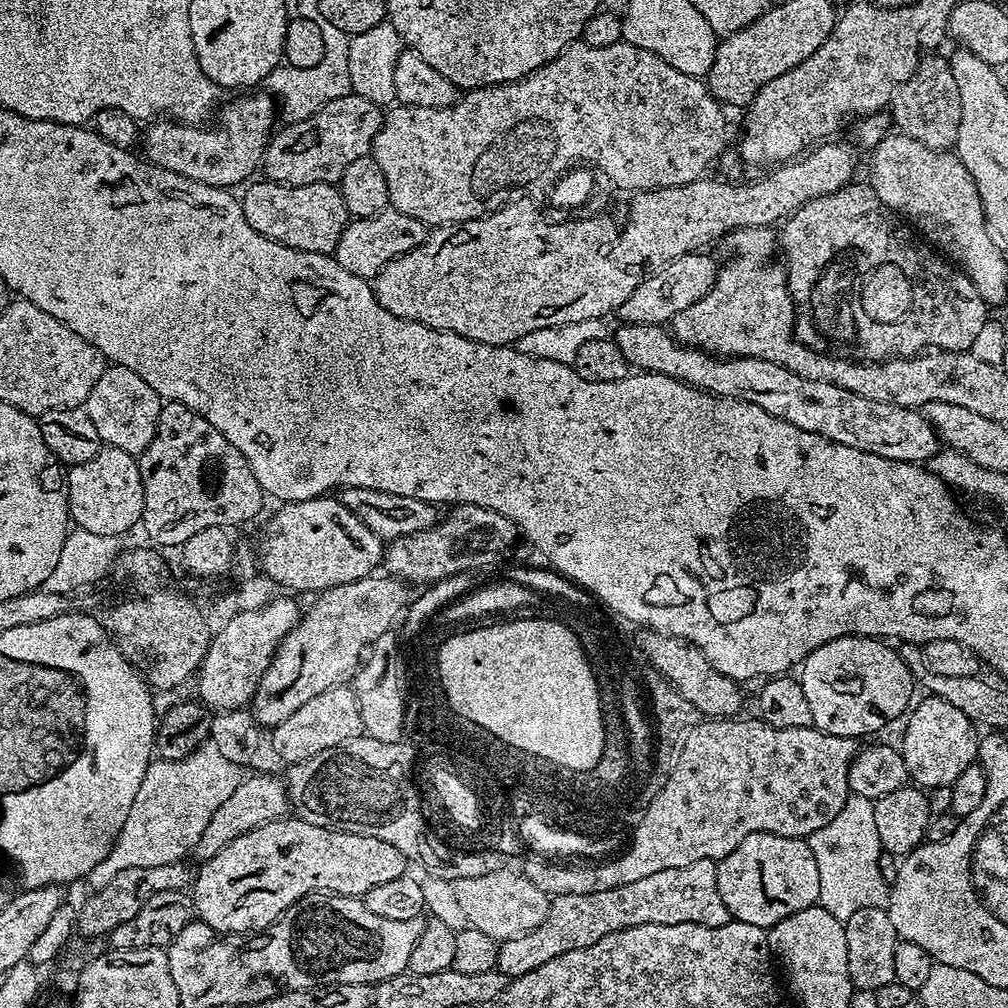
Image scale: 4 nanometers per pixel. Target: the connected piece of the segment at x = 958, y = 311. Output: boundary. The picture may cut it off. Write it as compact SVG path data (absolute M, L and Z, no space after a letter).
M853 182L845 186L845 188L839 188L834 190L834 194L826 194L822 198L814 198L810 202L806 202L801 206L794 215L788 217L788 219L783 223L782 229L784 228L784 233L781 231L778 236L778 244L782 249L783 259L786 261L786 271L788 273L788 289L792 293L792 299L795 302L796 307L796 324L794 327L795 333L801 343L804 343L806 347L812 348L815 352L823 353L825 351L824 340L828 344L840 344L843 340L857 340L860 344L865 344L872 352L877 352L877 357L880 358L907 358L909 356L921 355L925 350L939 350L941 352L967 352L972 347L974 338L978 338L978 333L981 332L982 326L986 326L986 322L990 319L990 305L980 297L978 290L974 290L974 282L970 282L970 278L965 272L961 272L955 264L949 262L941 253L937 252L935 248L929 246L901 217L897 216L896 213L890 211L885 204L880 201L878 194L870 187L867 183L859 184L859 182Z

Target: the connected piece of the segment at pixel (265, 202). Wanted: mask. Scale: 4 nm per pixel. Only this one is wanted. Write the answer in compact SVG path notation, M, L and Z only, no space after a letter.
M260 178L249 183L244 190L240 205L246 214L246 222L250 222L258 234L294 250L323 256L335 253L338 238L350 219L337 185L286 186Z

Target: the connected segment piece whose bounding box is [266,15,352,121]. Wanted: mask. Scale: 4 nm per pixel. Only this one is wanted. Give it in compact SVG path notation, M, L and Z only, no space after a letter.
M315 17L318 30L322 30L322 42L326 42L326 54L318 66L309 68L289 68L281 66L273 70L267 78L266 84L271 95L278 101L279 107L288 115L289 121L301 120L314 114L326 102L334 98L342 98L352 92L350 86L350 58L348 57L349 37L338 26L333 26L327 18Z

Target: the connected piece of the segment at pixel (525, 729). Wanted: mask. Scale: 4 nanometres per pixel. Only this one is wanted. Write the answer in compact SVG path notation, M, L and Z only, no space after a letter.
M533 618L511 626L491 627L476 636L452 640L442 657L442 686L446 686L452 705L484 730L504 736L511 745L525 749L550 762L587 768L596 764L600 755L600 718L595 689L588 675L580 649L564 628L548 624L543 618Z

